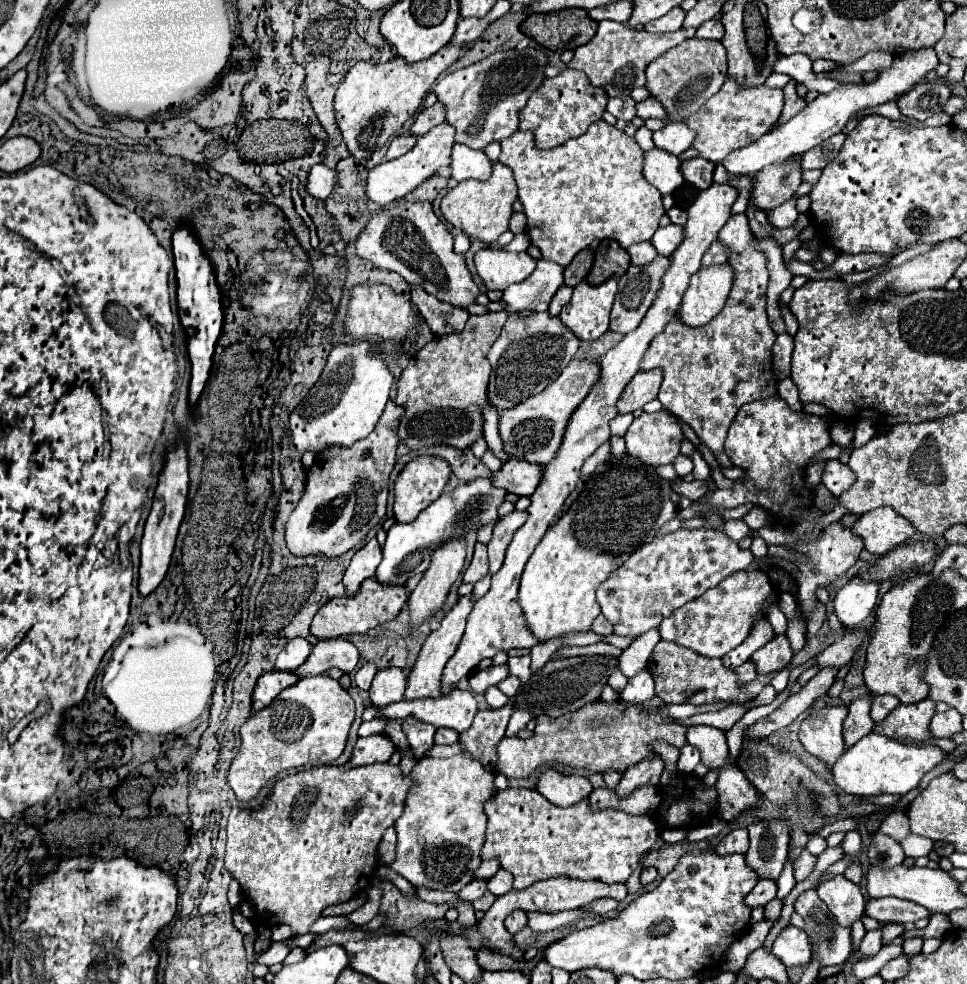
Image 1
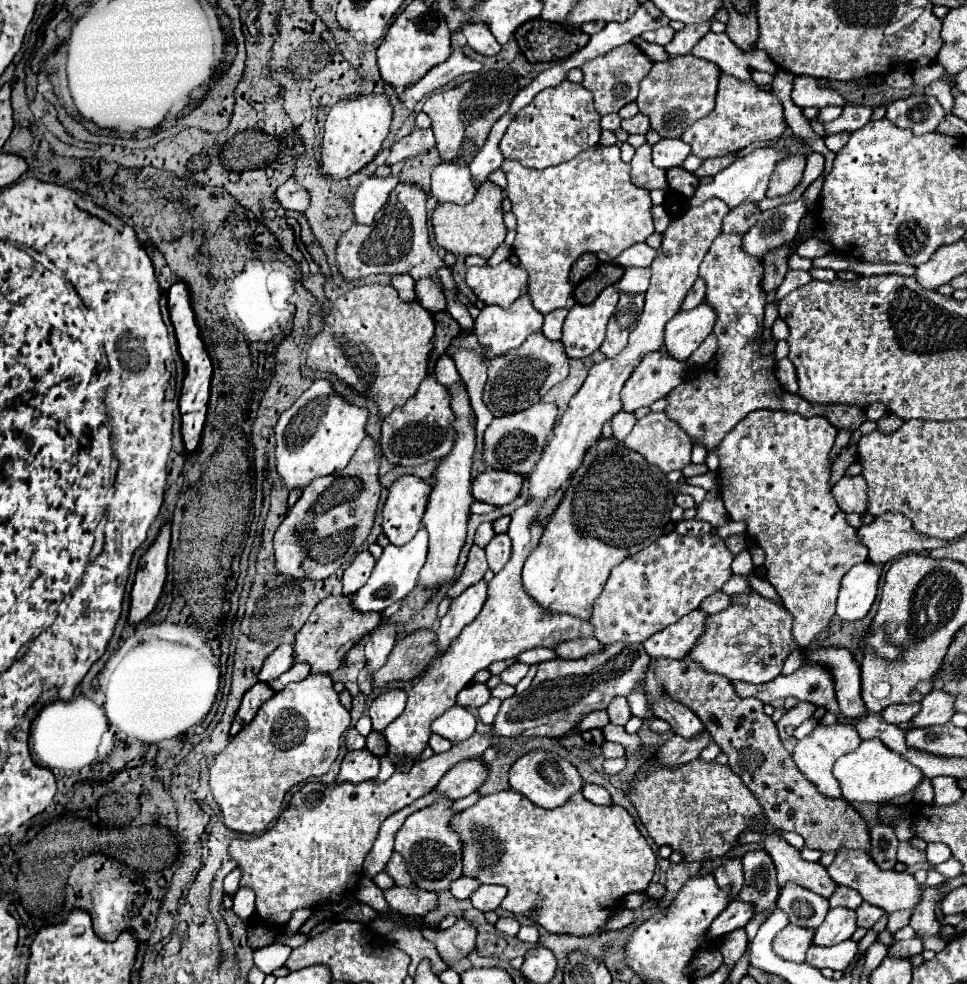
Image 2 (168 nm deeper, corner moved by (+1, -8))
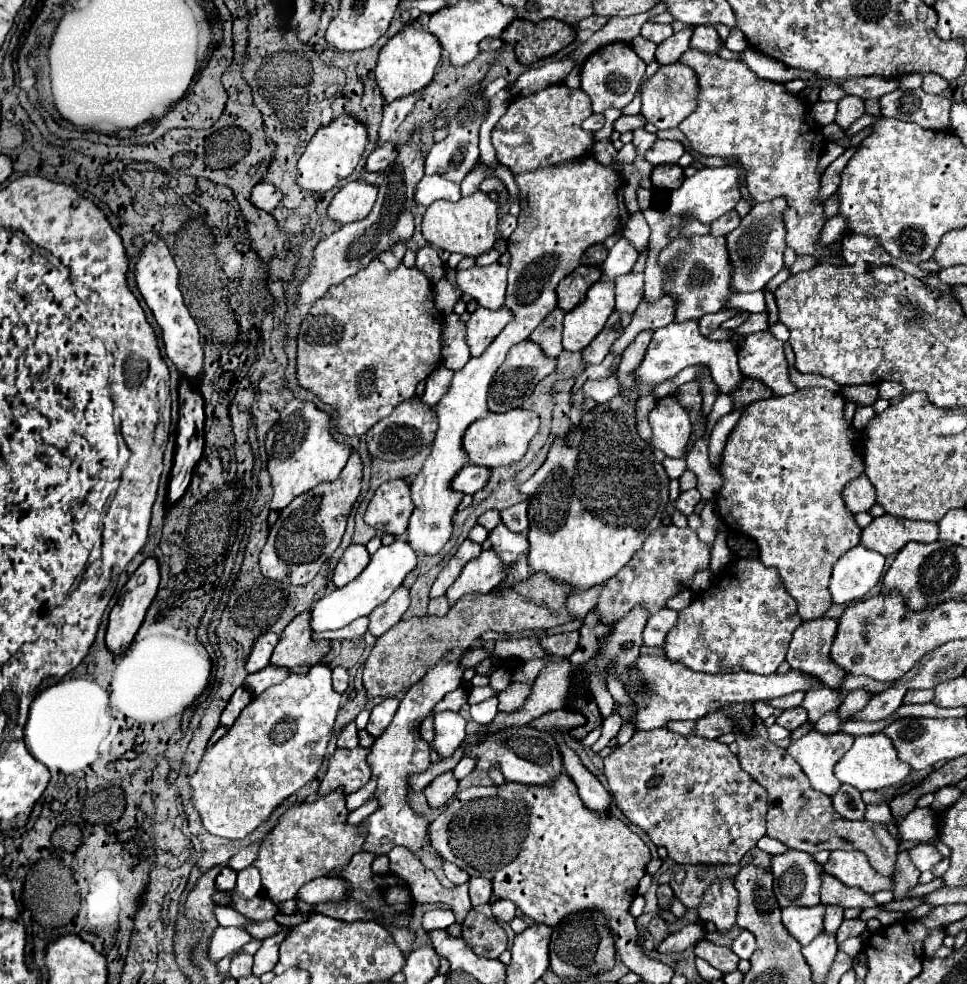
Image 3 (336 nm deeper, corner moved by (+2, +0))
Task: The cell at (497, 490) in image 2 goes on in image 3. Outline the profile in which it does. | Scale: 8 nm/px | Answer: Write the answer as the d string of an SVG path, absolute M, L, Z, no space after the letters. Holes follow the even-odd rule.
M465 464L465 468L461 468L453 480L451 480L451 488L461 492L461 494L475 494L477 490L481 490L485 486L489 478L489 468L481 468L475 464Z

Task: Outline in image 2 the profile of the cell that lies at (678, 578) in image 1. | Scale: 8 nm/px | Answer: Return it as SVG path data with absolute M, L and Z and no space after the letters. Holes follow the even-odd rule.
M670 532L660 536L610 572L606 586L592 608L596 638L602 644L642 644L652 634L696 610L704 598L722 590L732 578L732 560L734 554L726 548L724 540L714 534L680 536Z

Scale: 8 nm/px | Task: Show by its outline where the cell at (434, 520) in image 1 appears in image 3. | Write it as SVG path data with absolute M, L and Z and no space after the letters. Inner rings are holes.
M397 538L389 546L381 546L371 556L371 562L367 564L367 568L355 580L351 580L343 588L335 588L331 594L313 602L313 606L311 606L311 630L313 632L339 630L361 616L369 616L377 606L381 606L383 602L389 600L393 590L397 586L401 586L401 582L415 568L415 564L417 564L417 556L415 556L413 548L409 548L409 544L405 544L403 538Z

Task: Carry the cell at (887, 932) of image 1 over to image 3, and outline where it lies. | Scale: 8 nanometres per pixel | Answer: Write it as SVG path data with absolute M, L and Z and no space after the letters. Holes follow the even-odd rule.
M909 850L899 852L897 858L897 880L895 880L895 900L901 900L913 886L919 884L919 870L909 858Z

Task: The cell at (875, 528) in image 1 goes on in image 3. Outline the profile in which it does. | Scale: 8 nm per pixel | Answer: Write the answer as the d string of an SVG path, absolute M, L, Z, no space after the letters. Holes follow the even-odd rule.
M883 514L863 528L861 544L883 556L899 552L907 542L935 542L939 536L935 522L917 522Z

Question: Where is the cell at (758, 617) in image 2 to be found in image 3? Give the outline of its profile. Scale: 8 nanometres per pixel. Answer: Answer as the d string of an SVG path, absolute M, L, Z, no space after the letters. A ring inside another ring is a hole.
M735 558L731 560L705 592L699 592L693 602L679 612L675 628L669 630L663 652L669 660L681 660L687 668L695 672L753 672L753 674L773 674L777 666L785 660L791 634L801 624L797 614L797 604L787 592L781 576L775 568L767 568L759 558Z

